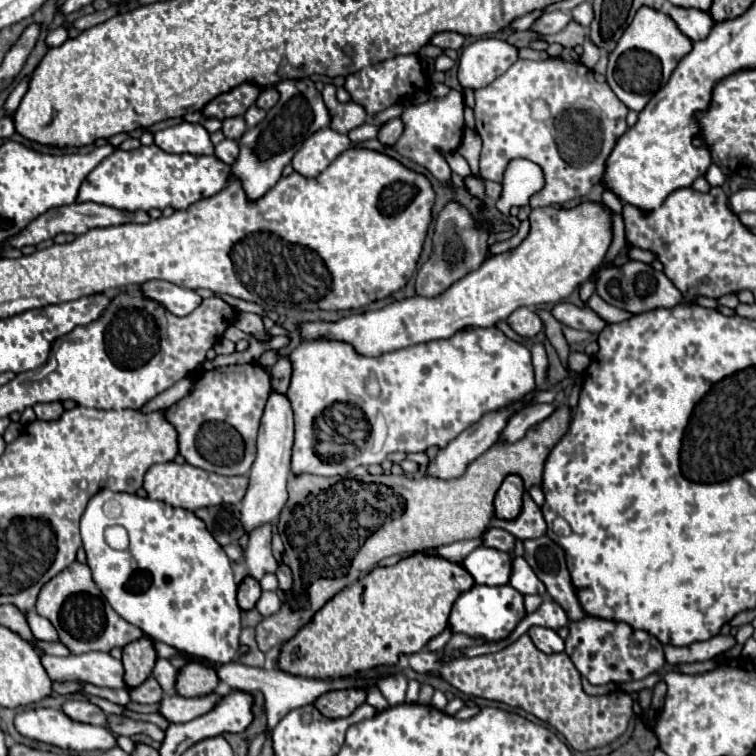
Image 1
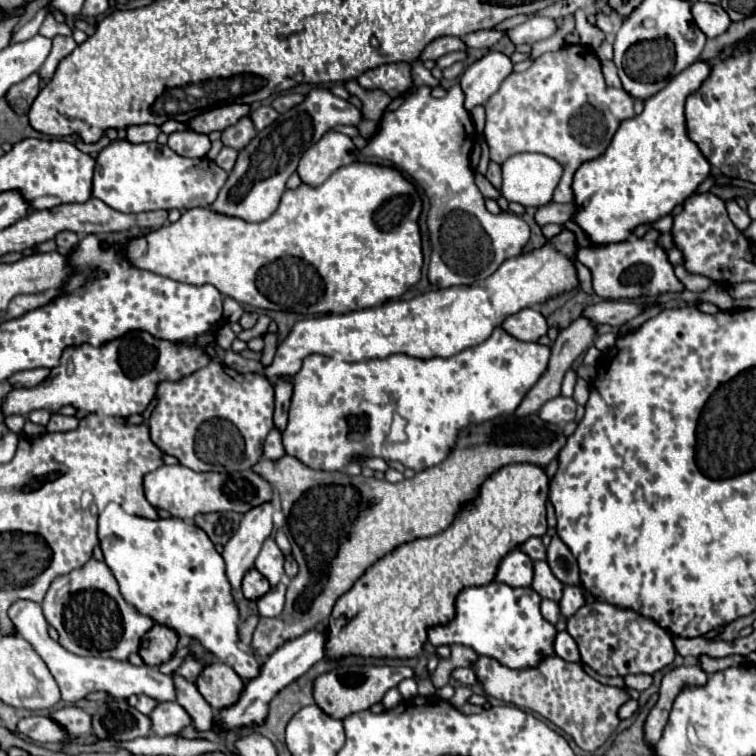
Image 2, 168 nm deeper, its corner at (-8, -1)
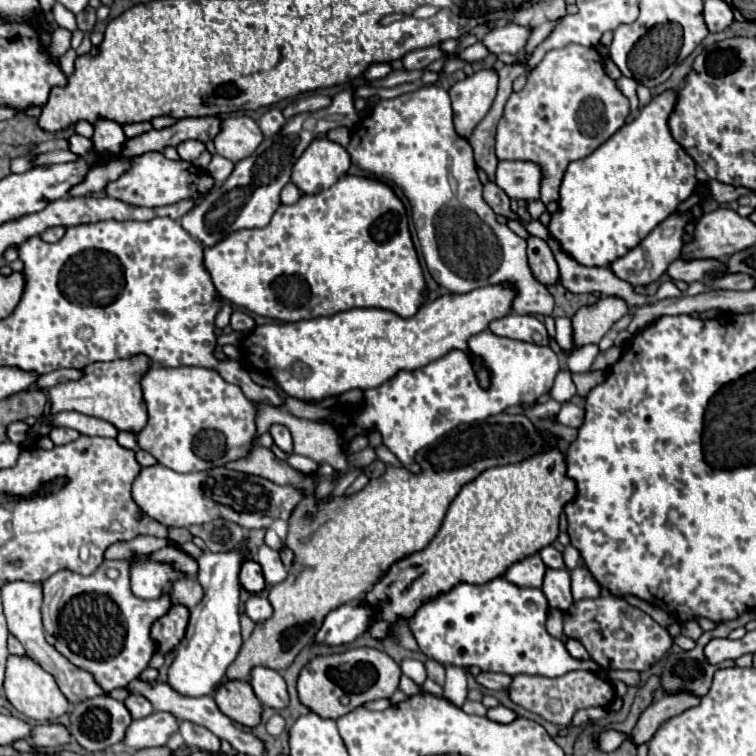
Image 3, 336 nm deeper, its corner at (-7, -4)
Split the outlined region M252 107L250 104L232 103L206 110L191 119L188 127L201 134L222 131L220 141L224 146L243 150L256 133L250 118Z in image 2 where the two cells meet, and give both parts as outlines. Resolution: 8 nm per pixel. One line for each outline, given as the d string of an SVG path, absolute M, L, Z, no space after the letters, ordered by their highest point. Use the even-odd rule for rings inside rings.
M232 103L226 106L206 110L195 116L188 122L188 127L200 132L201 134L210 134L213 131L222 131L225 128L236 124L245 116L250 116L252 105Z
M245 116L236 124L222 130L221 143L224 146L243 150L250 140L255 137L256 128L250 116Z

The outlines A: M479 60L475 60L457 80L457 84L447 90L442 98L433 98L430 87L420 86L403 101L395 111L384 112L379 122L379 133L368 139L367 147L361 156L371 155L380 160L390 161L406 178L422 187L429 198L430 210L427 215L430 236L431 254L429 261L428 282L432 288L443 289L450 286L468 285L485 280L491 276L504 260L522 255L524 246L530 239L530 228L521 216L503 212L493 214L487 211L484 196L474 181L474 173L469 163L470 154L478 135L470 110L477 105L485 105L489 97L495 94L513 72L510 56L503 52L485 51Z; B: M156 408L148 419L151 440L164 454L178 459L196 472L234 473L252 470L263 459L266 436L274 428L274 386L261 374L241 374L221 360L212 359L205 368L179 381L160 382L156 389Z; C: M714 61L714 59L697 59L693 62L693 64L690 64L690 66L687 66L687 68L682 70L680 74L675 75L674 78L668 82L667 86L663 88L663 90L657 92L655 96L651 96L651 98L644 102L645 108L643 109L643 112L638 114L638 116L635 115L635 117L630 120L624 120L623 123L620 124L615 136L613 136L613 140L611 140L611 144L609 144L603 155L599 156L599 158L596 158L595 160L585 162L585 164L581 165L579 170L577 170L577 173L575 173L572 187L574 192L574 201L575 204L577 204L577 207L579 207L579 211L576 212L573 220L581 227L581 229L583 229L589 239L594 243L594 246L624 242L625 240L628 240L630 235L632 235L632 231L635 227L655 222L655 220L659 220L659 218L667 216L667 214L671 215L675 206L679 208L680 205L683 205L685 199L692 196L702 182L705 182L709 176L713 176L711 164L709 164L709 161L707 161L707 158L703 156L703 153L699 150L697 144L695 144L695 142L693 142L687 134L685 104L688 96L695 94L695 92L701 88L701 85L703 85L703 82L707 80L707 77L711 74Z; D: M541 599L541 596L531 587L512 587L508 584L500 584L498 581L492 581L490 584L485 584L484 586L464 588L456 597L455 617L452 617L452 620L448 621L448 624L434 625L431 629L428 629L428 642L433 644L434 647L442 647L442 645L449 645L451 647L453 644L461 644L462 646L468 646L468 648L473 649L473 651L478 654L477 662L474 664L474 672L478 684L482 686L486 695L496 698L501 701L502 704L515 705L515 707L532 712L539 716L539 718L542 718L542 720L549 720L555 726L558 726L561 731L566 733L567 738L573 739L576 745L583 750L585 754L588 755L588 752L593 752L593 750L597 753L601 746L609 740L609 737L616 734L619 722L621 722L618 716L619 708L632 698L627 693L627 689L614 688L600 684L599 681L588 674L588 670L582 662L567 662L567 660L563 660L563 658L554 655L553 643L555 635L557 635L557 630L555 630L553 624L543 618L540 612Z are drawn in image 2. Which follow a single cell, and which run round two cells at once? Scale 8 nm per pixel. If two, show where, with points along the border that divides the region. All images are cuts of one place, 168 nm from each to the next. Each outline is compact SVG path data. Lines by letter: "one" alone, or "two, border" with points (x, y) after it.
A: two, border (457, 84), (460, 86), (464, 96), (464, 106), (469, 111)
B: one
C: one
D: two, border (553, 654), (544, 656), (534, 666), (517, 668), (504, 665), (489, 655), (478, 657)

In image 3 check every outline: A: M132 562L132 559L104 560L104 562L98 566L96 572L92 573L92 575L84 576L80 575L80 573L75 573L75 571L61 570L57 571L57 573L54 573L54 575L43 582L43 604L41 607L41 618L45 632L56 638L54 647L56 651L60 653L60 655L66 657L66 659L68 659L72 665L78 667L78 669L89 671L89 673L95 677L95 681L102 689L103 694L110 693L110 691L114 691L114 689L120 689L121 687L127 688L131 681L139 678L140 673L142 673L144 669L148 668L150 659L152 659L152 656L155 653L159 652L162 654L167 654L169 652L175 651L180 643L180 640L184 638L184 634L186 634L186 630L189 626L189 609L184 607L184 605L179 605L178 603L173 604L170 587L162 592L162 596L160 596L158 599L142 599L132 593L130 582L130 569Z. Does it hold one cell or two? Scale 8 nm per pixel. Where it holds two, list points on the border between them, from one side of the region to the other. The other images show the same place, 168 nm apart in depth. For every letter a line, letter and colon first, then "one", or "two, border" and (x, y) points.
A: two, border (172, 603), (169, 609), (150, 628), (150, 635), (157, 651)

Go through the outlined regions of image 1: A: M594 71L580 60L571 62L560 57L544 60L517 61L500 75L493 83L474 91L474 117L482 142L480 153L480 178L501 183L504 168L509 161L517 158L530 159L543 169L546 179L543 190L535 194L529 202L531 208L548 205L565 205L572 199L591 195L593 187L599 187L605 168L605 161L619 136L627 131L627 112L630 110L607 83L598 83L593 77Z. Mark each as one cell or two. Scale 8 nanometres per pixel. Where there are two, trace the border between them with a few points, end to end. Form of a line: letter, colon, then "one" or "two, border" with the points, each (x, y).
A: one

